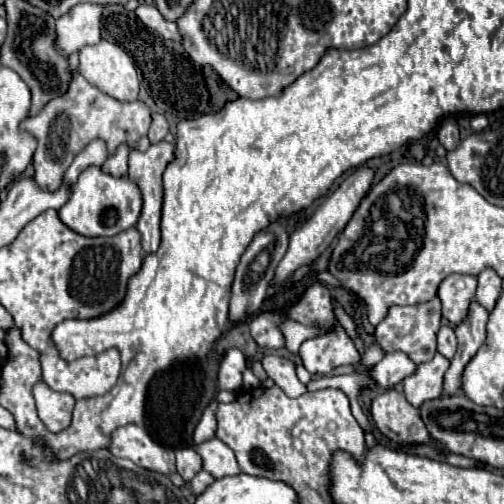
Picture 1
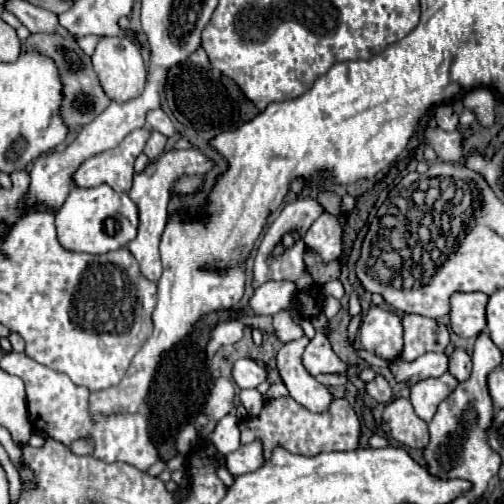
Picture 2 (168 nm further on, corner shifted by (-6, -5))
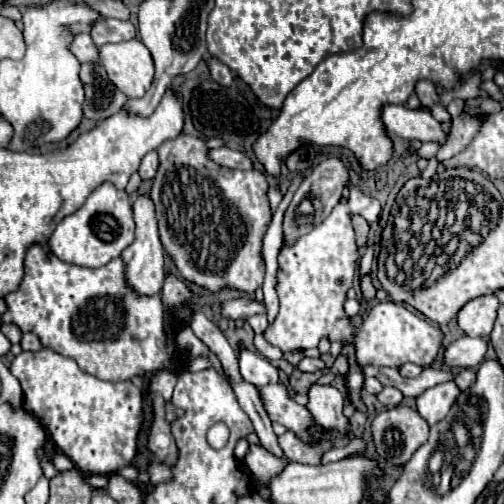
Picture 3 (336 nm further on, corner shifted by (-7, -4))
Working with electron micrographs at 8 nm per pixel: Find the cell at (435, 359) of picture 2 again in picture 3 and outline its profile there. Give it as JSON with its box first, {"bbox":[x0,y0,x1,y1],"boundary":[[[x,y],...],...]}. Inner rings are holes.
{"bbox":[444,336,486,368],"boundary":[[[462,336],[452,342],[444,352],[444,364],[448,368],[474,368],[486,356],[486,342],[482,338]]]}

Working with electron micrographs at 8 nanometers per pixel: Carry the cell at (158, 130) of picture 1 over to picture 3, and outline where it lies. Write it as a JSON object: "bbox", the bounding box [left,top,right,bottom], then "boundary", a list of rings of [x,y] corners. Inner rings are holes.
{"bbox":[138,150,158,180],"boundary":[[[152,150],[152,152],[148,152],[148,154],[142,158],[142,164],[140,164],[140,170],[138,170],[138,172],[140,172],[142,180],[150,180],[150,178],[154,178],[156,168],[158,168],[158,152]]]}

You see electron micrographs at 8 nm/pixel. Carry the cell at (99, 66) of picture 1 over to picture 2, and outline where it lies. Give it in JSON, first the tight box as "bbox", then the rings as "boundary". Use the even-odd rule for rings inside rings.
{"bbox":[93,35,145,101],"boundary":[[[125,35],[119,37],[103,37],[93,53],[93,67],[99,75],[99,81],[113,101],[131,101],[143,93],[145,87],[145,61],[141,57],[139,47]]]}

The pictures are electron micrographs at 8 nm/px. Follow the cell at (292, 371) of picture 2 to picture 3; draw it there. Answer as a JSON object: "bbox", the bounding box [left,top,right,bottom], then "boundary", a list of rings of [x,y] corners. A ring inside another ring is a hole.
{"bbox":[308,384,350,430],"boundary":[[[312,384],[308,388],[308,412],[314,416],[316,424],[328,430],[346,430],[350,428],[348,418],[342,414],[344,398],[338,388]]]}

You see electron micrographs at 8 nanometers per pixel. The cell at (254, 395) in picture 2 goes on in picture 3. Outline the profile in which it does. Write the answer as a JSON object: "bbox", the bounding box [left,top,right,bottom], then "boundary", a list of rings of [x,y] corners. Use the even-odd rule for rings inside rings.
{"bbox":[244,444,286,482],"boundary":[[[250,444],[246,456],[244,456],[244,464],[246,468],[250,470],[250,474],[256,478],[256,480],[262,480],[262,482],[268,482],[272,476],[276,476],[286,460],[280,460],[276,456],[272,456],[268,450],[264,450],[260,444]]]}

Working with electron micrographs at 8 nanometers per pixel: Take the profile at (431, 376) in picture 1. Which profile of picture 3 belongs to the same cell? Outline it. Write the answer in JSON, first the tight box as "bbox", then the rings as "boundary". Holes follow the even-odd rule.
{"bbox":[416,380,460,426],"boundary":[[[450,380],[450,382],[436,384],[436,386],[428,388],[428,390],[424,390],[424,392],[416,398],[416,406],[418,406],[420,416],[422,416],[430,426],[436,424],[436,422],[440,422],[440,420],[448,414],[450,406],[452,406],[452,402],[456,400],[458,394],[460,394],[460,388],[458,388],[452,380]]]}

